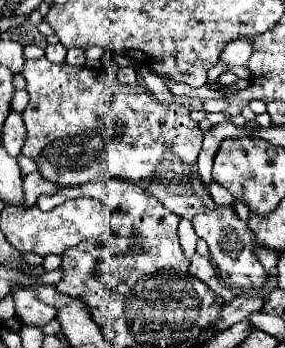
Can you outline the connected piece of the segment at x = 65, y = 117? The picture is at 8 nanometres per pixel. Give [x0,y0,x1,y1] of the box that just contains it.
[22,59,266,291]

